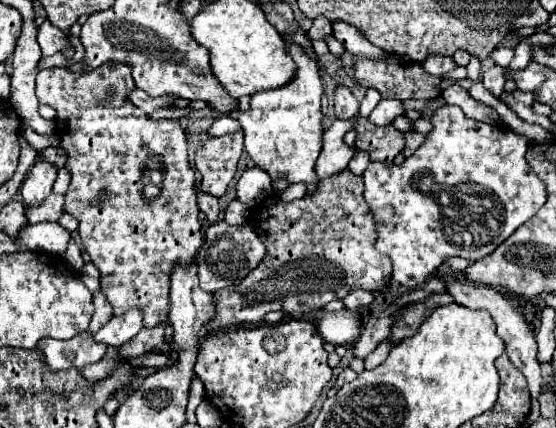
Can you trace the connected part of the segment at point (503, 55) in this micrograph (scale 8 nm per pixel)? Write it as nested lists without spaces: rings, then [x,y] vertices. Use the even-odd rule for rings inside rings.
[[[497,47],[490,56],[496,64],[507,67],[514,58],[514,50],[506,47]]]

